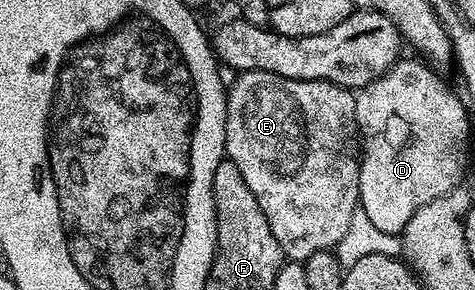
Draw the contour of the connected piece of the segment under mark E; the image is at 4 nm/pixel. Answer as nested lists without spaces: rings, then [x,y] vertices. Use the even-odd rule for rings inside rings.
[[[262,70],[241,72],[226,88],[227,159],[238,166],[246,186],[266,215],[278,246],[292,262],[335,249],[348,231],[360,200],[360,138],[356,126],[356,97],[351,91],[325,80],[282,78]]]

